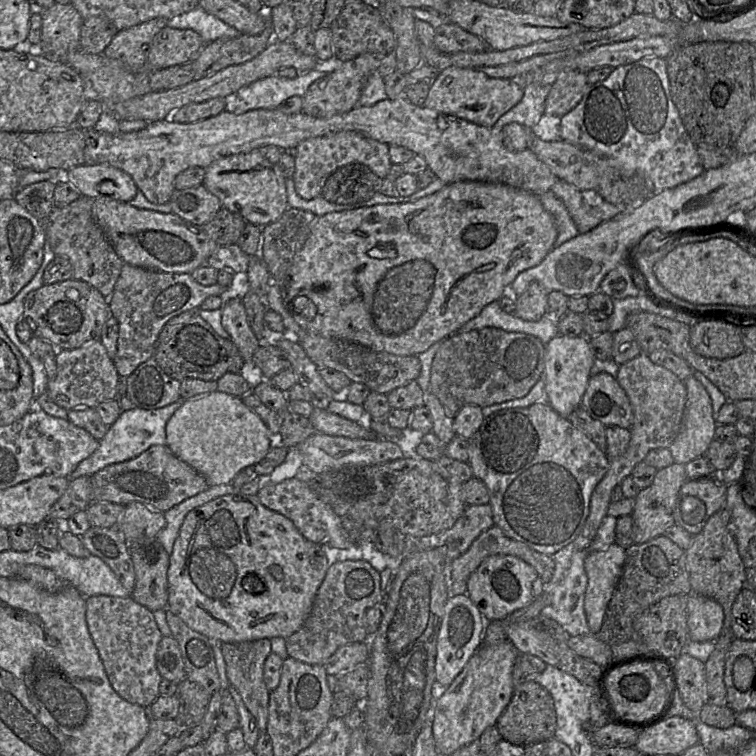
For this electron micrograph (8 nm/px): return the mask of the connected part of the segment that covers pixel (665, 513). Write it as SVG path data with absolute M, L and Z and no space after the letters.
M676 464L657 470L652 484L638 493L634 498L634 507L631 513L632 541L633 544L641 544L650 541L663 533L669 527L675 525L672 516L673 508L681 486L688 480L685 464Z

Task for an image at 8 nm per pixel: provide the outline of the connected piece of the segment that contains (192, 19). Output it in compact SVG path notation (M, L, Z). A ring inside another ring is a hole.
M200 6L169 19L167 26L194 30L205 43L211 43L219 39L235 38L241 34L237 29L208 13Z

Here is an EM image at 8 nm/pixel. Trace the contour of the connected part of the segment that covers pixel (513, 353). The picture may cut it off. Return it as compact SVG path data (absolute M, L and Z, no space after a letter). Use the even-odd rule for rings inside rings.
M496 327L454 333L444 339L436 352L430 369L429 392L443 405L448 416L454 417L466 405L489 406L524 397L540 379L545 366L546 343L536 336L508 332Z

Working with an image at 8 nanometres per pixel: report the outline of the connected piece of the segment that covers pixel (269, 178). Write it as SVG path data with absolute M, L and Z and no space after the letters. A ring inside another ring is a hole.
M260 150L214 161L205 168L203 186L219 198L223 209L239 214L247 223L261 228L277 221L289 208L286 179L277 164L270 163Z

